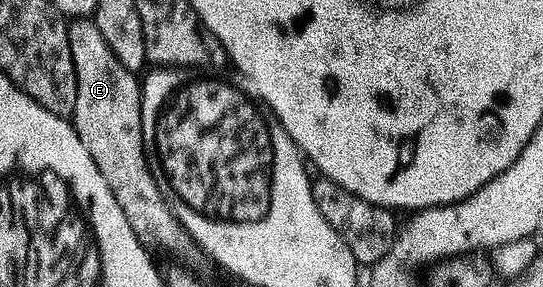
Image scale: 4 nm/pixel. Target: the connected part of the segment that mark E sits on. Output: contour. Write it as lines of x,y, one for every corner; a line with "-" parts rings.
75,18
70,21
69,46
73,50
73,62
77,66
77,110
73,117
73,127
79,136
79,143
85,146
95,167
101,170
103,183
109,186
113,198
117,198
119,208
125,210
127,224
133,226
135,239
140,240
148,249
160,248
173,256
171,258
181,258
177,256
192,251
193,241
163,199
151,173
151,165
147,162
147,147
143,141
143,89
140,77
125,70
125,66
117,62
117,54
113,54
109,42
105,42
101,30
97,30
94,19

